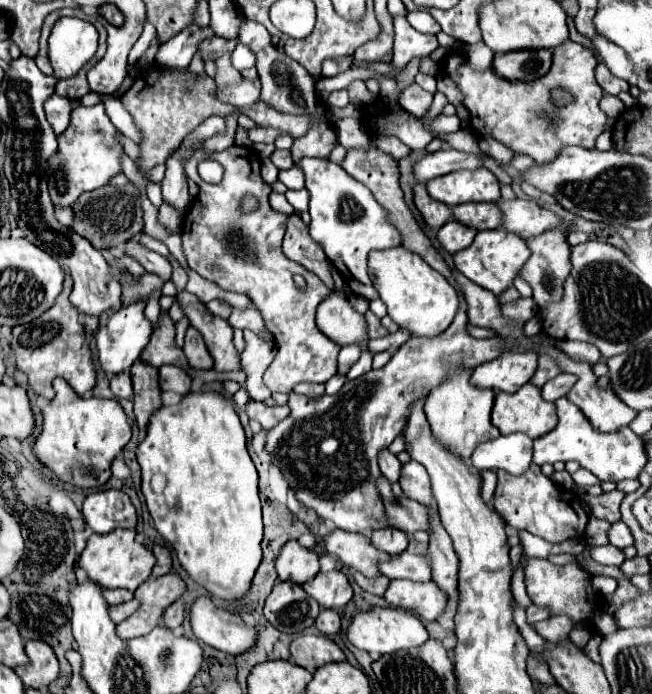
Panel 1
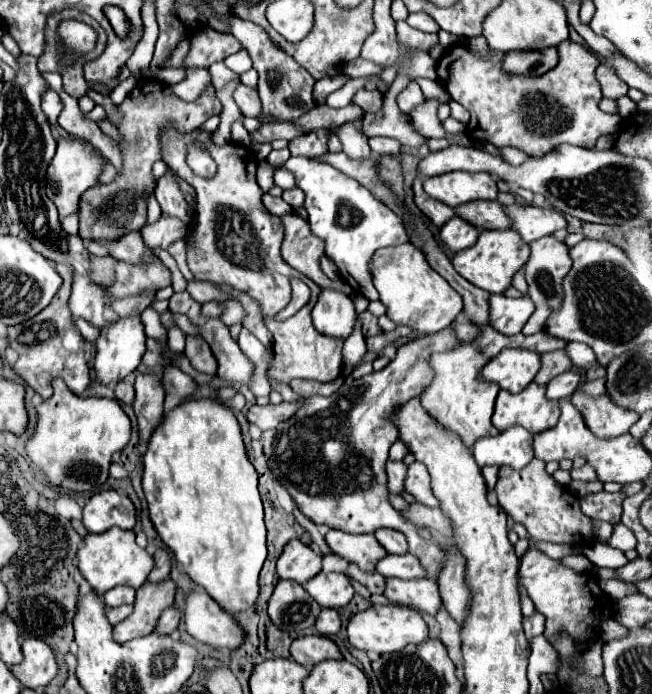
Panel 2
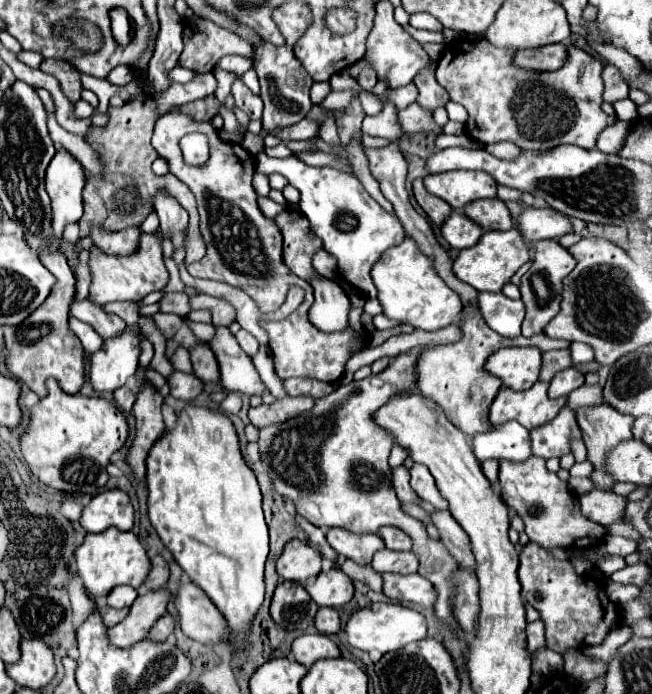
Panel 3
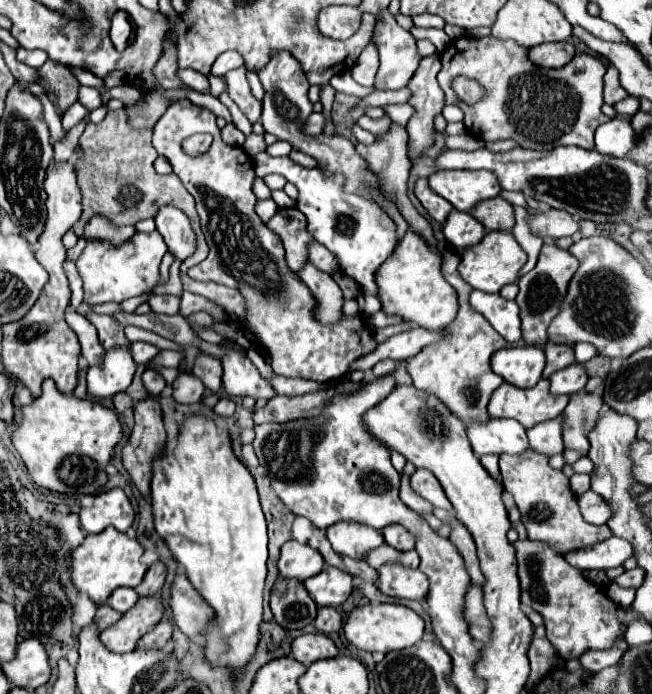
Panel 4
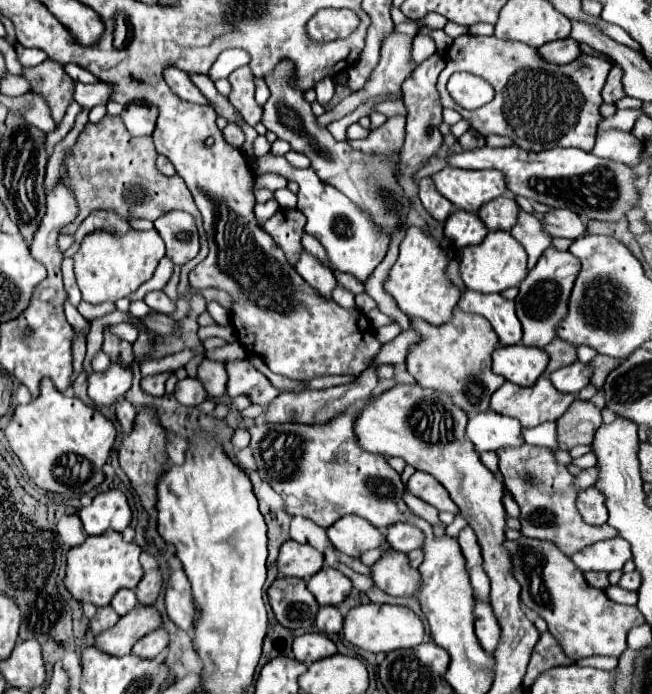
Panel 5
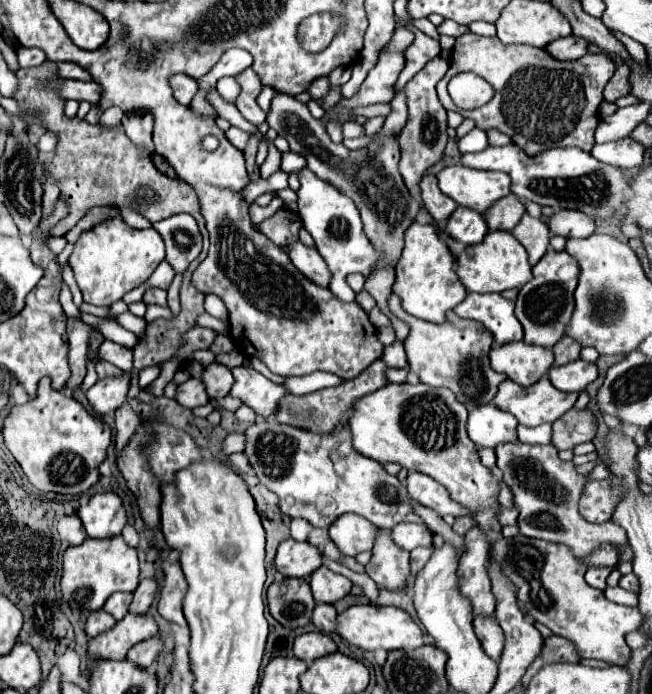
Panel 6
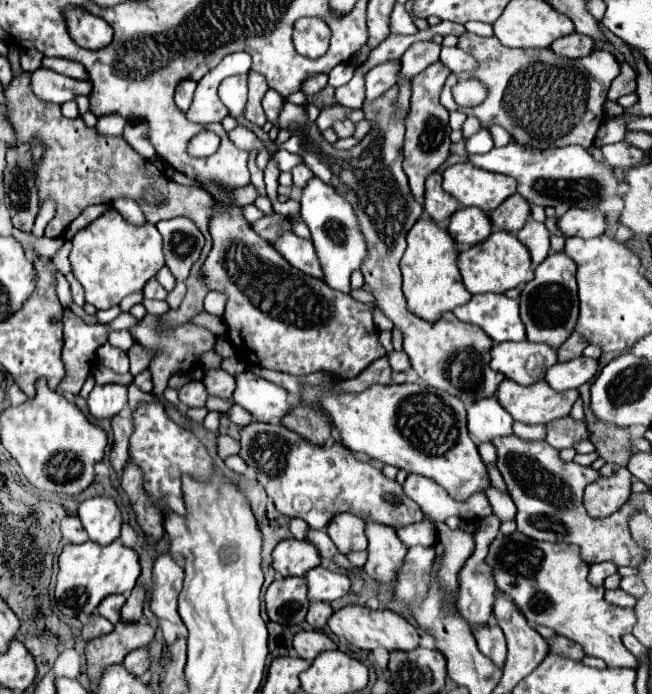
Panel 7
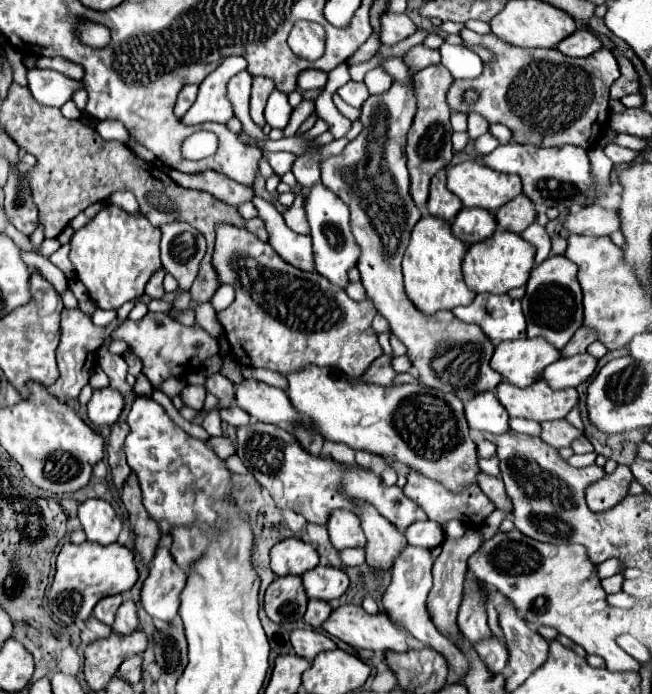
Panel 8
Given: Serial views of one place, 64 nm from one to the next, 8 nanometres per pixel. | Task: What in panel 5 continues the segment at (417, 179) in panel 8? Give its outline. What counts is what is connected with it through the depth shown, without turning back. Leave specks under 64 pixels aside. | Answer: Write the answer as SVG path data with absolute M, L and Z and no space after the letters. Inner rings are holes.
M432 54L402 84L404 104L408 108L408 120L406 120L406 142L404 142L402 152L400 152L400 166L402 166L406 180L410 180L412 174L420 166L424 166L426 160L430 156L434 156L434 152L442 144L442 134L438 130L438 124L442 122L442 104L440 104L440 94L436 90L436 78L442 70L444 70L444 58L440 54Z

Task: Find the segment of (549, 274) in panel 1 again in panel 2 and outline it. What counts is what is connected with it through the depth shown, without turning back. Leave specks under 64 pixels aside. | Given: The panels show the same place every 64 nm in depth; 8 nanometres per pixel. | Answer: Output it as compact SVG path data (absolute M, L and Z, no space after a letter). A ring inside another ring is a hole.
M554 234L544 236L540 240L534 240L530 244L530 250L532 250L532 254L530 254L530 260L524 264L524 276L526 276L526 282L530 286L528 296L534 300L536 310L530 316L530 320L524 324L524 330L522 330L524 336L540 332L544 328L544 322L548 320L548 316L560 308L560 304L562 304L562 280L572 268L572 260L568 256L568 246L562 240L558 240Z

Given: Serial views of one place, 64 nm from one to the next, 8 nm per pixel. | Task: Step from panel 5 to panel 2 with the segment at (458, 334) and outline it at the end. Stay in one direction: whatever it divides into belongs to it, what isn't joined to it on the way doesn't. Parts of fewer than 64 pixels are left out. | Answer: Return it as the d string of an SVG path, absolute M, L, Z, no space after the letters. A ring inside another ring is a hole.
M480 326L480 336L476 340L462 342L450 352L432 354L430 364L436 374L434 374L432 384L420 396L422 406L430 416L434 416L434 420L438 420L438 424L442 428L450 428L450 432L460 436L464 446L468 450L472 450L472 444L480 436L496 436L496 432L498 432L494 428L494 424L490 422L490 418L492 418L494 400L496 400L496 394L500 388L496 388L496 384L478 382L480 368L504 348L524 348L544 354L548 350L556 350L556 348L564 348L564 346L566 346L566 342L562 342L560 338L552 338L546 332L538 332L532 336L524 336L524 334L500 336L500 332L496 332L492 326Z

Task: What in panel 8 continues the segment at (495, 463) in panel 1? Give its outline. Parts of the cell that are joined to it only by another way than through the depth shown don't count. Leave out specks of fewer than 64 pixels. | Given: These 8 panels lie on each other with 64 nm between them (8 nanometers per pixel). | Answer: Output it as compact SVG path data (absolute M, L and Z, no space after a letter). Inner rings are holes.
M482 392L464 404L468 426L478 432L504 434L510 430L508 412L492 392Z

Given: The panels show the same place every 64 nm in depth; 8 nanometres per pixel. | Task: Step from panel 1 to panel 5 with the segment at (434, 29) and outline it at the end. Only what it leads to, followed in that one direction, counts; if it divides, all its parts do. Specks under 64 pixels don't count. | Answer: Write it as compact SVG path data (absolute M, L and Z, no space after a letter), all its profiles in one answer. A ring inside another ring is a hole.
M426 14L424 18L420 18L420 24L422 26L428 26L428 28L444 28L448 20L444 20L444 16L440 14Z

